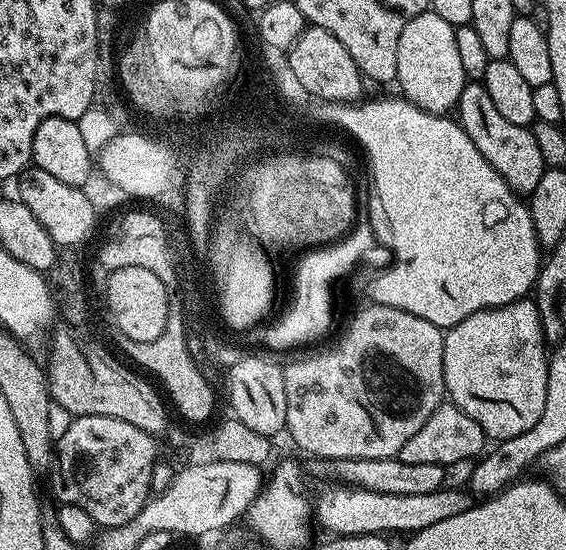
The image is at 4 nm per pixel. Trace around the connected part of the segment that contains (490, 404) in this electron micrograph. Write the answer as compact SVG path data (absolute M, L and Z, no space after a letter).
M529 297L519 298L507 306L481 310L444 334L444 380L449 401L459 406L486 433L487 439L501 440L528 432L544 412L548 392L548 343L538 315L538 303Z

